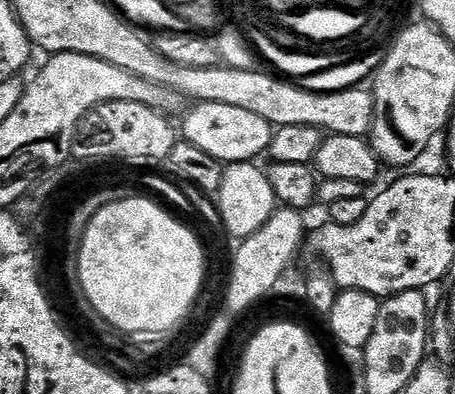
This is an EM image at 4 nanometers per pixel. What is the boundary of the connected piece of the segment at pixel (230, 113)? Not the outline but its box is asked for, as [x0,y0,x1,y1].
[181,100,273,162]

